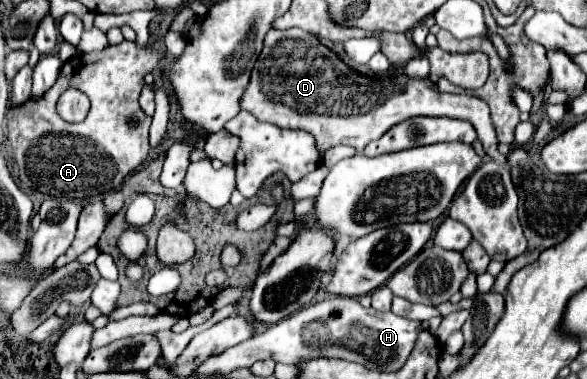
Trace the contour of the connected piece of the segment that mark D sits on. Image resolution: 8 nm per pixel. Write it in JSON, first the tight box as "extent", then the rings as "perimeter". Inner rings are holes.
{"extent":[240,29,500,159],"perimeter":[[[270,29],[266,33],[264,49],[252,69],[250,83],[240,99],[240,109],[250,111],[258,121],[312,133],[322,153],[332,145],[352,145],[362,151],[390,127],[418,115],[464,119],[474,125],[486,153],[492,159],[500,159],[496,129],[492,125],[488,105],[482,99],[440,93],[428,79],[410,81],[402,73],[380,79],[362,77],[346,67],[336,53],[318,41],[318,37],[302,29]],[[314,111],[358,111],[358,115],[342,117]]]}

